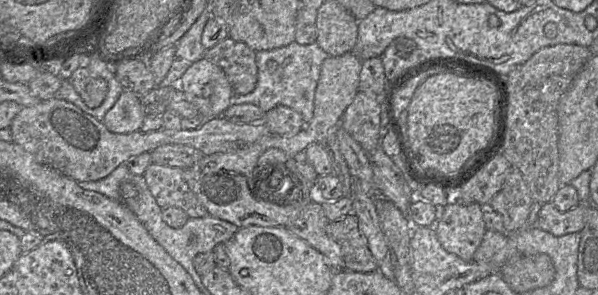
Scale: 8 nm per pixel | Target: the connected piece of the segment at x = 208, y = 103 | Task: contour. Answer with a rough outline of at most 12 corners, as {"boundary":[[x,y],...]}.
{"boundary":[[205,57],[178,86],[203,119],[234,100],[224,71]]}

